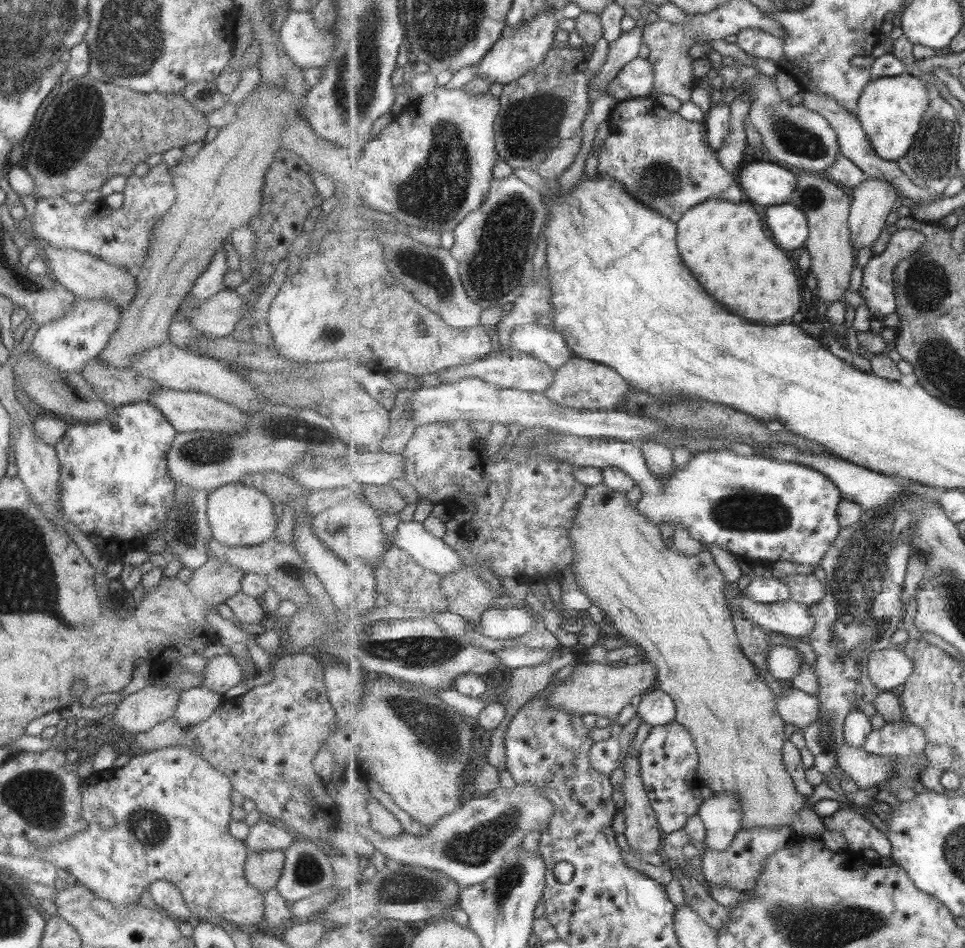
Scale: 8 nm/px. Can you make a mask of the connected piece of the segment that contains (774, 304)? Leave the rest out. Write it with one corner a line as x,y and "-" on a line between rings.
710,199
692,208
679,222
680,250
684,254
684,260
692,264
696,276
704,280
704,286
710,292
716,292
714,296
720,302
728,304
732,312
758,324
784,324
791,322
802,308
802,284
796,274
798,268
794,268
794,260
790,260
790,256
770,238
764,217
764,211
756,212
754,204

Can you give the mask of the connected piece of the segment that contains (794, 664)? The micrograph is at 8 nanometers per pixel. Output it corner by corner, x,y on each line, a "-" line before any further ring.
774,645
770,653
769,670
776,679
793,681
802,673
804,664
804,654
792,646

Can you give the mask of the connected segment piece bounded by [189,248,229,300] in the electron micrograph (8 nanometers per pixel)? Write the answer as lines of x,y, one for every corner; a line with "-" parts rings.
220,248
215,252
207,269
196,279
194,286
190,289
190,298
194,300
208,300
216,292
224,289
224,276
228,272
226,252

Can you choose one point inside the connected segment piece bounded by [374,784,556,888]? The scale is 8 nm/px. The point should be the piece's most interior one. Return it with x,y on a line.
471,845

